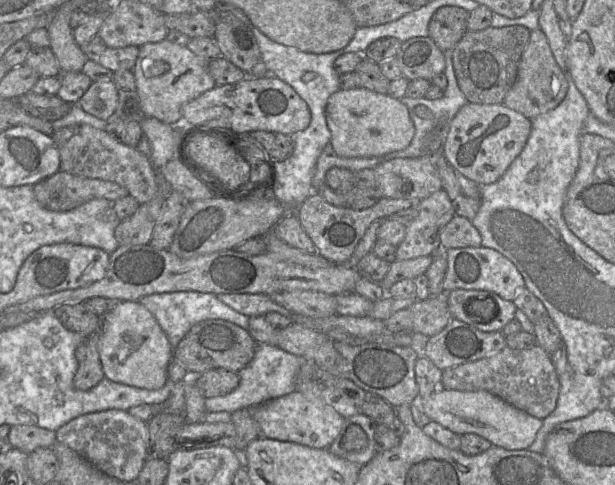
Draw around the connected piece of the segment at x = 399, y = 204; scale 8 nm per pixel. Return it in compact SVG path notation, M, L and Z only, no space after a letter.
M313 192L298 208L298 219L314 243L317 253L332 263L345 263L351 257L356 245L370 224L380 218L408 209L419 201L381 197L373 206L355 210L350 207L334 206L326 202L317 192Z

